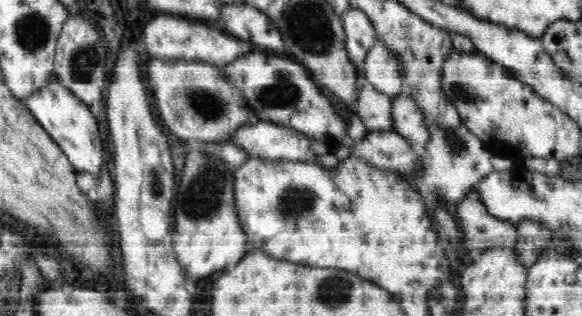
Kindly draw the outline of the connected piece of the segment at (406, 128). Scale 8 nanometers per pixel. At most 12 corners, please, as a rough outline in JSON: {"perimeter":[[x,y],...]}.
{"perimeter":[[404,92],[392,101],[392,130],[419,154],[428,130],[421,111]]}

